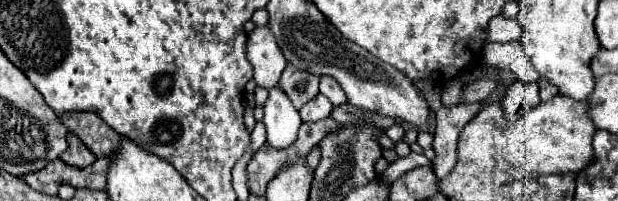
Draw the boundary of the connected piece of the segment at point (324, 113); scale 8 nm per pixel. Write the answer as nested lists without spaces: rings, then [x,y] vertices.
[[[319,94],[317,98],[313,98],[311,102],[307,102],[307,104],[301,108],[299,116],[301,116],[303,122],[319,122],[319,120],[329,118],[329,112],[331,112],[331,110],[333,110],[331,100],[329,100],[327,96]]]

